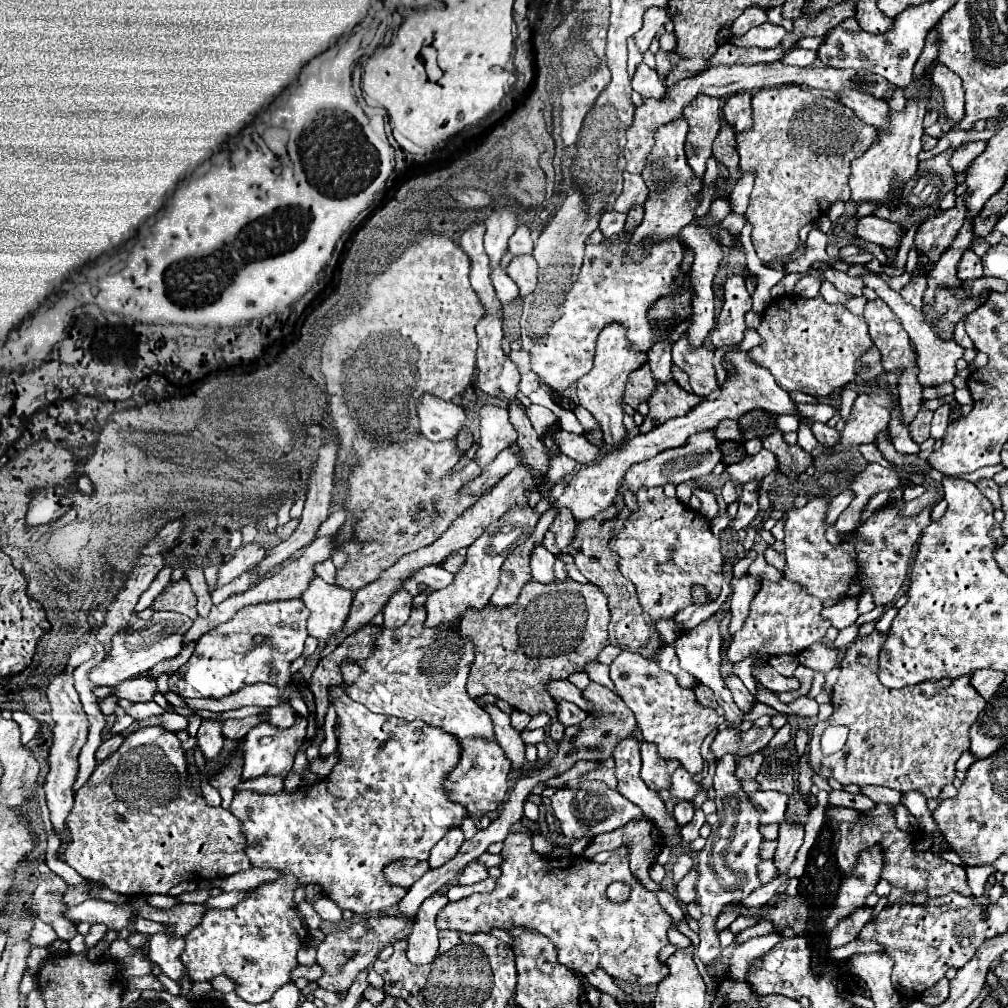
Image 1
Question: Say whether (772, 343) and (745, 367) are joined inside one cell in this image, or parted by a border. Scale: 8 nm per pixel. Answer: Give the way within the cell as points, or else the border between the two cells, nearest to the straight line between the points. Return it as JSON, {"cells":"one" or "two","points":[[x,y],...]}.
{"cells":"two","points":[[757,329],[757,332],[761,335],[762,344],[754,347],[749,352],[749,356],[759,366],[769,370],[775,382],[788,392]]}

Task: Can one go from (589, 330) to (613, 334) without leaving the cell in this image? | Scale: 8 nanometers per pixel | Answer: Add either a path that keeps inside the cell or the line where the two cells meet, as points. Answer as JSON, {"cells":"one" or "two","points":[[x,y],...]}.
{"cells":"two","points":[[576,384],[585,374],[588,374],[593,369],[599,334],[609,324],[617,323],[624,326],[630,349],[635,352],[647,353]]}

